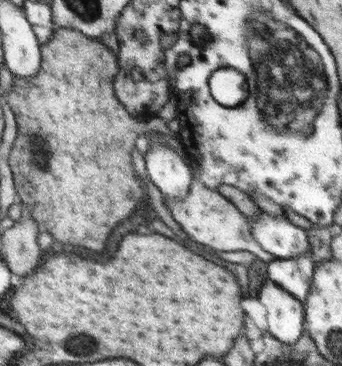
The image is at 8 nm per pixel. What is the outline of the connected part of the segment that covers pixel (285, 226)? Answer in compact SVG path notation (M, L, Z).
M260 210L250 222L250 233L258 245L275 258L290 259L311 252L307 228L299 228L299 224L285 214L270 216Z

